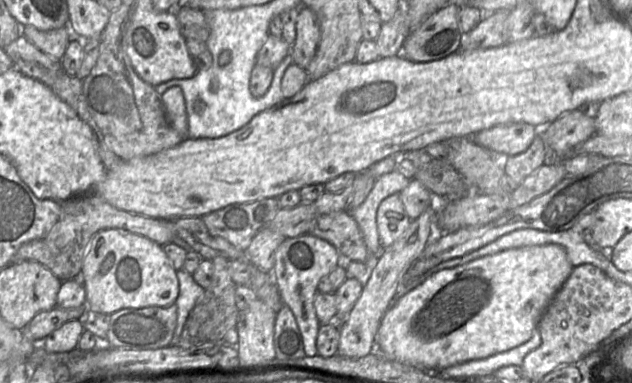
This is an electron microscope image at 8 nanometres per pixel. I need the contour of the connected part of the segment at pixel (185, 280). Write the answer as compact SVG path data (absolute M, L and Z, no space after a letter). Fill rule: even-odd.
M183 268L177 270L177 278L179 281L179 294L175 302L177 305L177 324L171 342L175 345L178 345L179 337L190 311L205 292L205 289L194 280L193 275Z

